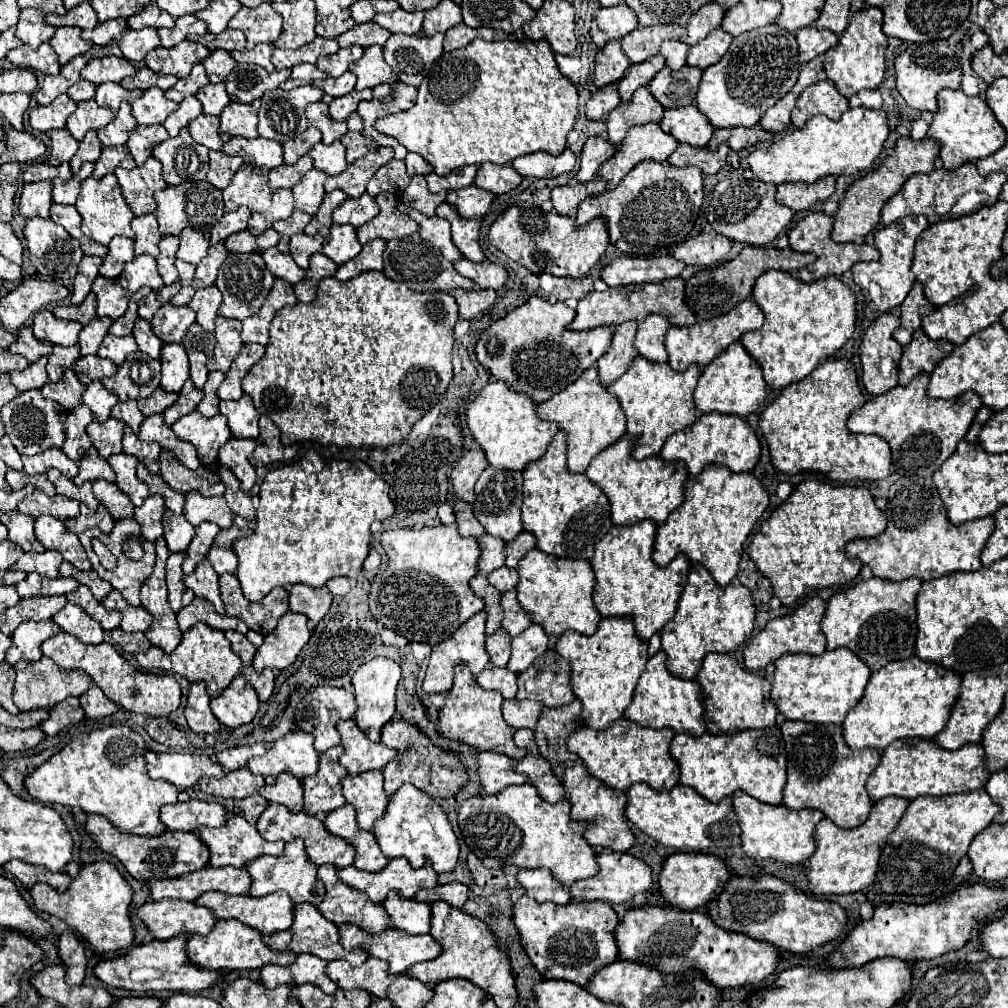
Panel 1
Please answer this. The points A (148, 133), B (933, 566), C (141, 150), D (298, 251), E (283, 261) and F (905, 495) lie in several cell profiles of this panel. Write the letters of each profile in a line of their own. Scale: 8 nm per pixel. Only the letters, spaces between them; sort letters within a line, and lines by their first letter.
A C
B F
D
E

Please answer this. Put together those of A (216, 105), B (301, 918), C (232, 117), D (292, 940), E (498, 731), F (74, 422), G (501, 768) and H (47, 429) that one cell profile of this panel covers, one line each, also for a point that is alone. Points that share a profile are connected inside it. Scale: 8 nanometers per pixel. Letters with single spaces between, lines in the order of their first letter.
A
B D
C
E
F
G
H

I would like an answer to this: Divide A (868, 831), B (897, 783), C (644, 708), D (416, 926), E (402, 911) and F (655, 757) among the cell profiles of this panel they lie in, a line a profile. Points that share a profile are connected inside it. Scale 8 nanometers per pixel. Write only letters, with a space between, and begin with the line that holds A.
A
B
C
D E
F

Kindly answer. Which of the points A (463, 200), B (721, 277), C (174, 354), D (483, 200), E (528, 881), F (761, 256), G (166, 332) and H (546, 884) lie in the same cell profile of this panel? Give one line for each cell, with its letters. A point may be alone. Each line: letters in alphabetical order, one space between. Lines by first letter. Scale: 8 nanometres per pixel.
A D
B F
C
E H
G

